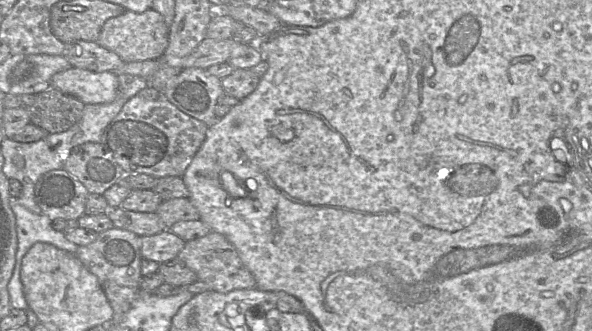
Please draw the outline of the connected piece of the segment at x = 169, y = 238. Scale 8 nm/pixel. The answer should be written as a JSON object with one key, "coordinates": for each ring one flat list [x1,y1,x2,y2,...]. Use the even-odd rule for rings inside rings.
{"coordinates":[[171,232,141,237,141,255,159,264,175,259,185,246,185,241]]}

